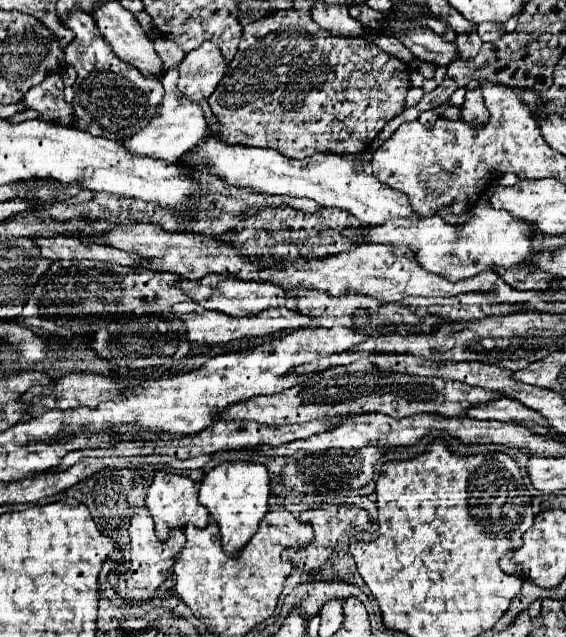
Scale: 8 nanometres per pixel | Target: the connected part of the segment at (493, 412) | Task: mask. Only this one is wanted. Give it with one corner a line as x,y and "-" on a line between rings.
497,398
487,402
487,406
475,406
467,410
467,416
477,420
501,420
501,422
513,422
513,424
537,424
549,428
549,422
541,418
539,412
523,406
519,400
513,398

